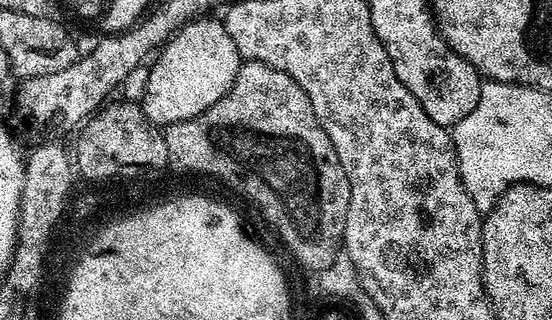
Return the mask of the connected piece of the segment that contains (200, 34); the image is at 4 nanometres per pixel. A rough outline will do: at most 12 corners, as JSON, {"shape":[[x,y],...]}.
{"shape":[[223,19],[185,24],[151,61],[151,124],[194,118],[242,61]]}

